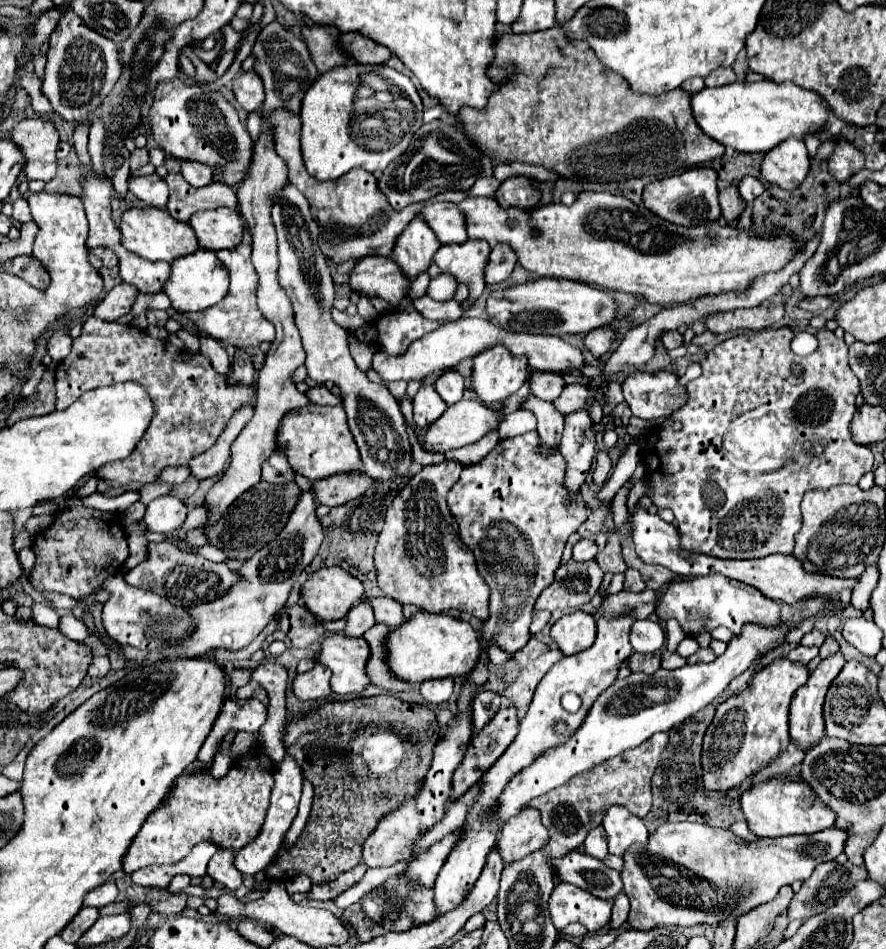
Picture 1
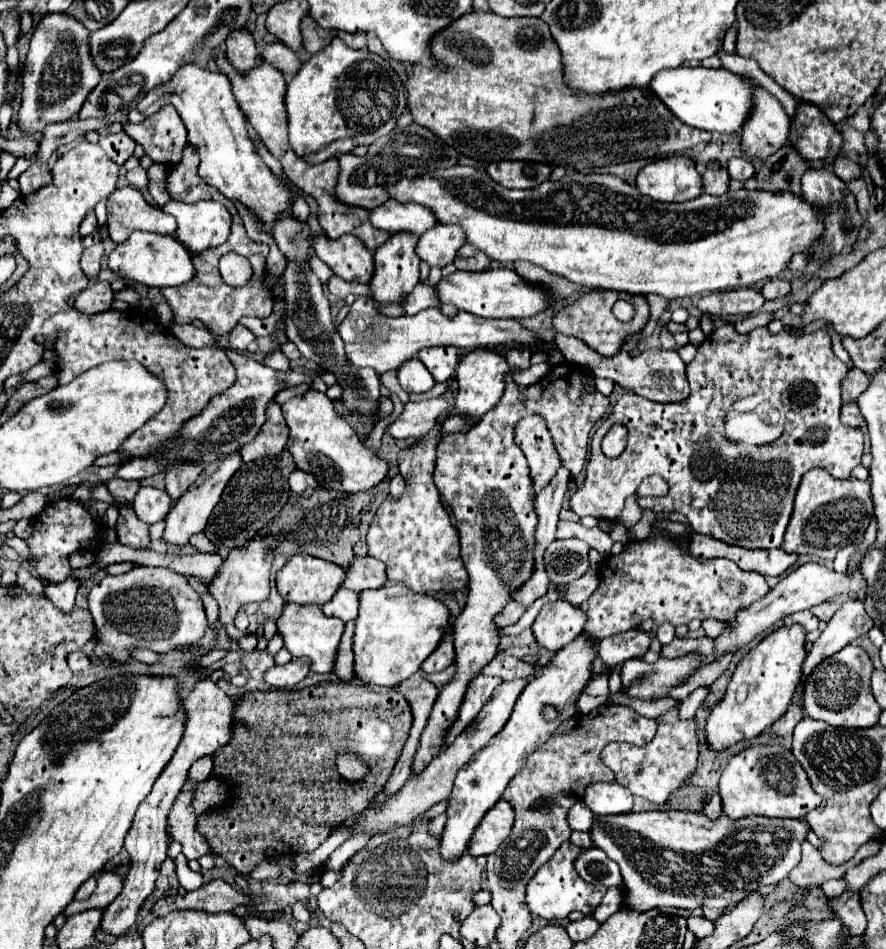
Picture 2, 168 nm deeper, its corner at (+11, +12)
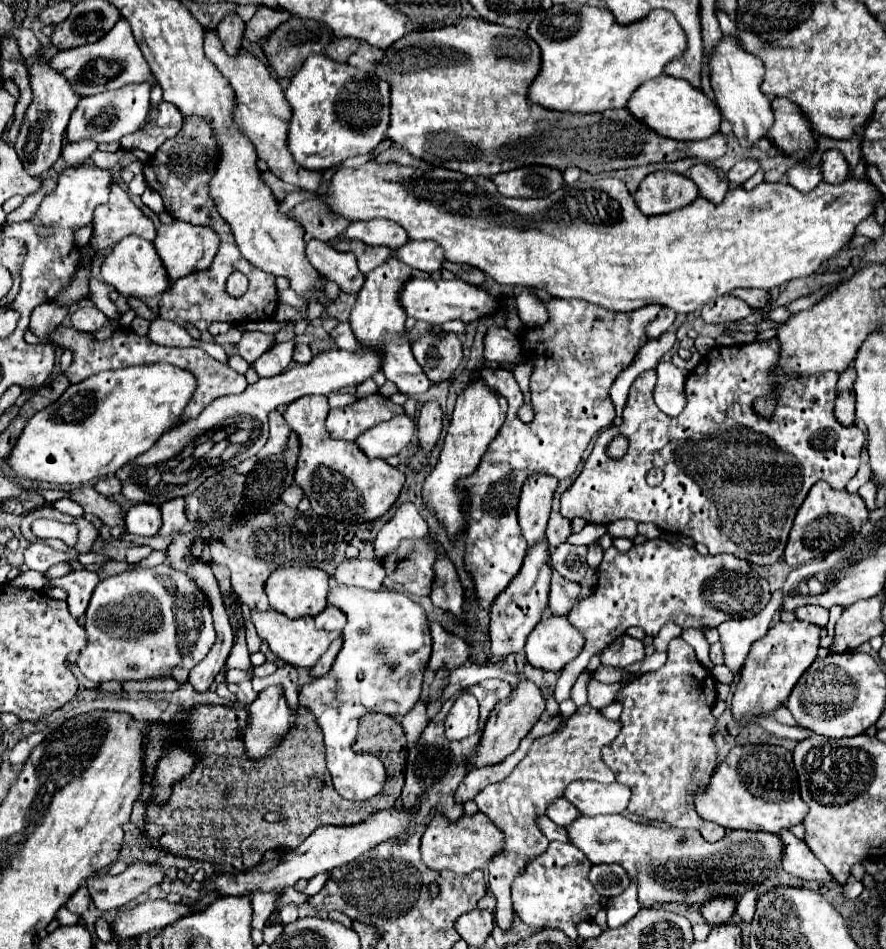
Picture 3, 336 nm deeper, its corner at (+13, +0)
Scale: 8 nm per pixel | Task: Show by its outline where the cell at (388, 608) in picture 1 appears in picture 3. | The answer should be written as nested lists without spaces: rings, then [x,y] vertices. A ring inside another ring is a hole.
[[[353,559],[353,561],[343,561],[335,573],[333,579],[337,585],[355,585],[361,589],[371,589],[379,591],[383,589],[383,579],[385,579],[385,569],[381,561],[373,559]]]

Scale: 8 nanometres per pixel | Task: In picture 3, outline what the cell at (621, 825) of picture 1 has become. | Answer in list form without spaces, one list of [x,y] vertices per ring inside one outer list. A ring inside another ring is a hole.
[[[573,781],[563,793],[583,815],[623,813],[629,801],[629,789],[623,783],[599,785],[597,781]]]

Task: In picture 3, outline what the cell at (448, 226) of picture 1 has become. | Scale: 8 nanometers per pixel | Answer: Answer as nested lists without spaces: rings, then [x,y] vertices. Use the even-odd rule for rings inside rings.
[[[353,221],[337,239],[331,239],[331,245],[335,245],[335,241],[343,241],[343,239],[353,239],[353,241],[361,241],[365,245],[385,245],[391,251],[405,245],[407,243],[407,233],[405,229],[401,229],[399,225],[395,225],[393,221]]]

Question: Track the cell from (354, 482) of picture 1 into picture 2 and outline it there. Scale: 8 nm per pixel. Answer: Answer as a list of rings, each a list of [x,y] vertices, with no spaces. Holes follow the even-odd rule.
[[[299,469],[291,473],[291,477],[289,477],[289,487],[291,487],[291,491],[295,491],[295,493],[303,493],[307,487],[319,489],[317,479],[315,479],[313,475],[309,475],[309,473],[301,473]]]

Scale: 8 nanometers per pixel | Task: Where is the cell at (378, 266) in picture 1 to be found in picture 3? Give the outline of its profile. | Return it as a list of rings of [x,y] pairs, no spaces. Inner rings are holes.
[[[309,241],[307,243],[307,259],[309,263],[327,279],[339,285],[341,291],[359,293],[365,283],[365,275],[359,271],[353,253],[341,253],[329,243]]]

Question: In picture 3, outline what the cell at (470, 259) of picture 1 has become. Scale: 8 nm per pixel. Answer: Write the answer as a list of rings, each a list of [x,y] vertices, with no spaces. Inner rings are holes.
[[[407,241],[395,251],[395,257],[413,269],[421,269],[433,273],[441,269],[443,263],[443,249],[435,241]]]

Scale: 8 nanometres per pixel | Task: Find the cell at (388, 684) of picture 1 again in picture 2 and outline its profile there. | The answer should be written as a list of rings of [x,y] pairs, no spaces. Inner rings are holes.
[[[347,623],[343,639],[339,643],[339,651],[337,651],[337,661],[335,661],[333,673],[339,679],[343,679],[343,681],[359,685],[359,681],[353,677],[353,633],[355,633],[355,623]]]

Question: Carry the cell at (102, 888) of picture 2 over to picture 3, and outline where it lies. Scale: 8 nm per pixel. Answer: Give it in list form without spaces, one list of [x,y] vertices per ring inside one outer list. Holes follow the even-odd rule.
[[[135,859],[121,875],[97,873],[86,880],[86,886],[95,907],[107,911],[129,903],[153,885],[161,885],[163,877],[161,865]]]

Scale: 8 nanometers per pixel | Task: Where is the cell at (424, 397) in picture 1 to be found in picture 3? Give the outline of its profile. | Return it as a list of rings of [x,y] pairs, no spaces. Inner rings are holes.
[[[391,255],[383,265],[379,265],[379,269],[373,269],[365,277],[365,285],[359,291],[359,301],[351,309],[349,323],[361,345],[367,345],[367,349],[379,349],[379,353],[383,353],[383,375],[393,381],[401,393],[415,397],[423,395],[431,387],[431,381],[411,353],[411,343],[405,331],[407,315],[399,307],[399,291],[407,279],[411,279],[411,267],[403,265],[395,255]]]

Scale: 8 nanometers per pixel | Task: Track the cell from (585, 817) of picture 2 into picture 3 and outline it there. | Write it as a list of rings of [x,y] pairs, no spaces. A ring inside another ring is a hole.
[[[559,797],[559,801],[551,801],[551,805],[547,807],[547,817],[555,821],[559,827],[567,827],[579,815],[581,813],[575,809],[575,805],[571,805],[565,797]]]

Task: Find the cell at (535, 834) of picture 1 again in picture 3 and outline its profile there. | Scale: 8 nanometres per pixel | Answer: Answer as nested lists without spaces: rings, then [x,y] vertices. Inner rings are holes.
[[[435,815],[421,837],[421,857],[429,869],[449,869],[455,873],[471,873],[481,869],[491,861],[495,853],[503,849],[503,833],[483,815],[461,815],[457,821],[451,821],[447,815]]]

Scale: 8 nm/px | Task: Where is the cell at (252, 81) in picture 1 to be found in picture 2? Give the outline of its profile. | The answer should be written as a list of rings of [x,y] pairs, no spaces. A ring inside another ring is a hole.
[[[249,31],[231,33],[229,41],[225,41],[225,47],[227,59],[237,73],[245,75],[249,69],[253,69],[253,65],[257,65],[257,47]]]

